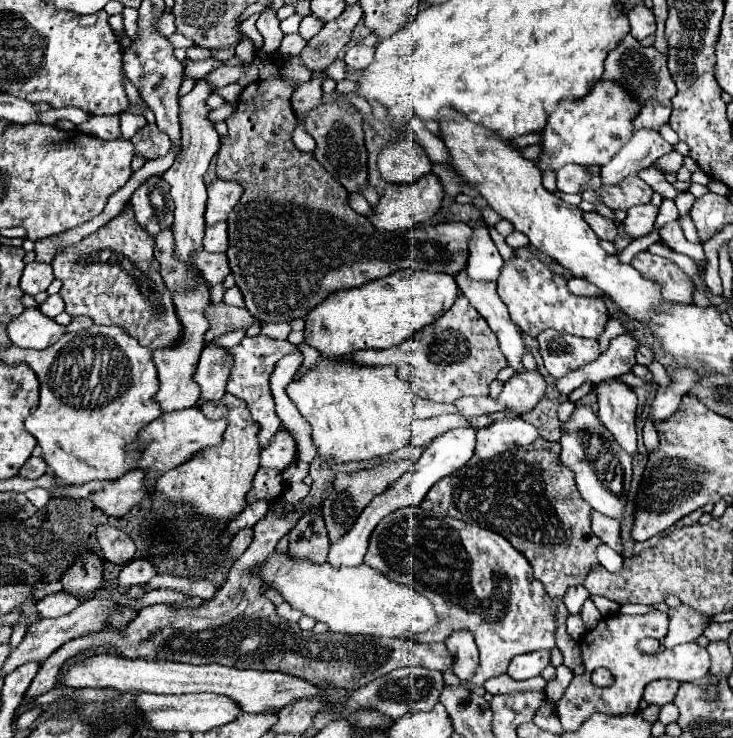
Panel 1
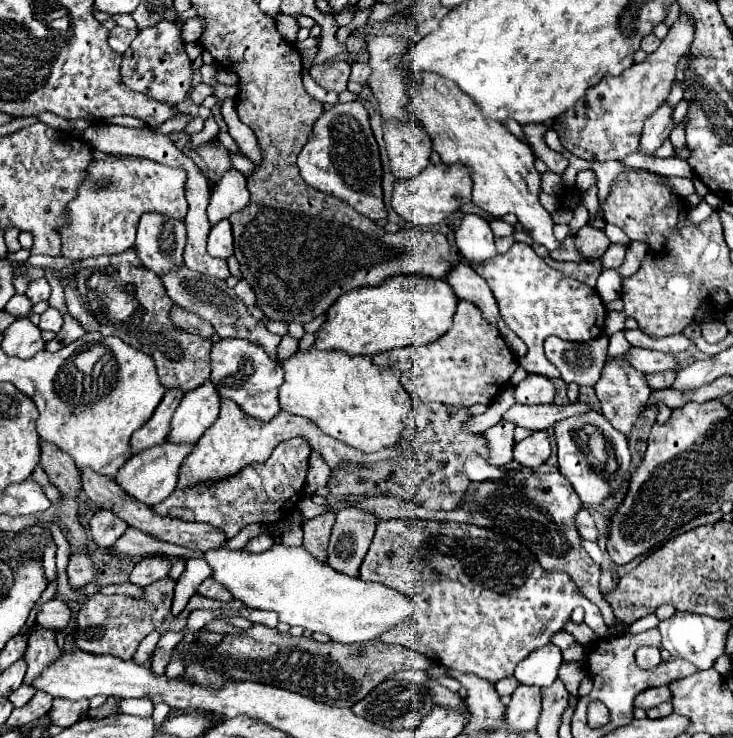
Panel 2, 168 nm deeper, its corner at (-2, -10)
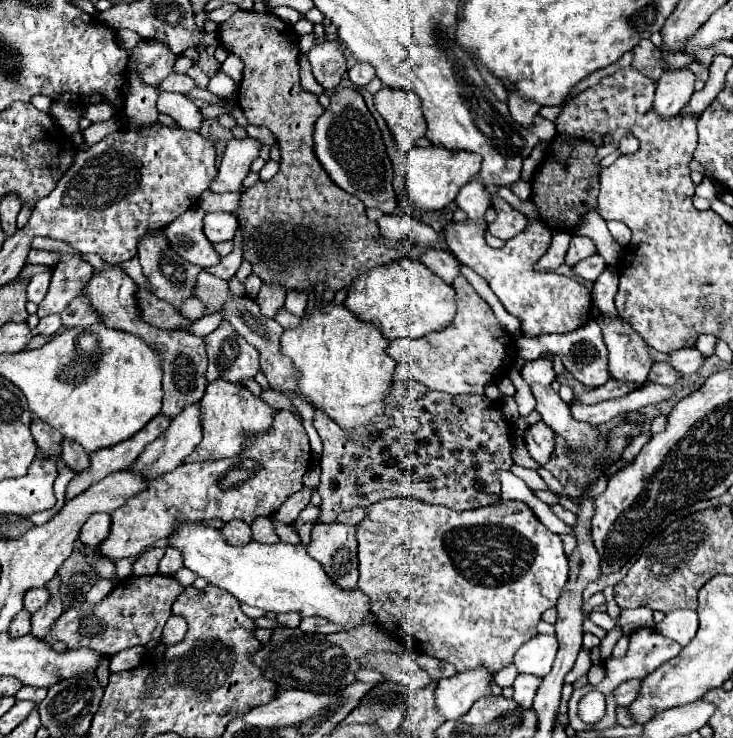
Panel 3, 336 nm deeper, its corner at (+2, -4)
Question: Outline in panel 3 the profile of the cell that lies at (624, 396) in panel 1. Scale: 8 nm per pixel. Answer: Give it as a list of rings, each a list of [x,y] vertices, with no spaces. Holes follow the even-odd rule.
[[[608,318],[608,322],[602,322],[600,326],[608,348],[610,378],[618,382],[644,384],[654,360],[650,358],[642,336],[618,318]]]

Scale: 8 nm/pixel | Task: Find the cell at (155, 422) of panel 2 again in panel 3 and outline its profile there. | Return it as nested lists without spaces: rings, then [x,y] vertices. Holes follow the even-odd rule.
[[[158,414],[154,416],[142,430],[138,430],[130,440],[124,440],[120,444],[114,444],[112,448],[104,448],[100,452],[94,452],[90,456],[90,468],[82,474],[76,474],[66,490],[66,500],[82,494],[88,486],[92,486],[94,482],[100,482],[104,476],[116,472],[116,470],[124,470],[128,468],[146,448],[146,444],[154,442],[170,424],[170,418],[166,414]]]

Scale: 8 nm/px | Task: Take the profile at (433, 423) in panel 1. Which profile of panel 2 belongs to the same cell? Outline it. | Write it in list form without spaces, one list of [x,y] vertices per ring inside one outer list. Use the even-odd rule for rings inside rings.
[[[222,398],[218,420],[204,432],[204,436],[196,444],[196,450],[192,454],[188,454],[188,458],[184,458],[184,462],[180,464],[178,488],[186,488],[190,484],[234,476],[244,466],[248,466],[252,462],[264,462],[264,458],[268,458],[272,454],[272,450],[282,440],[294,438],[294,436],[308,438],[312,450],[320,450],[330,468],[336,468],[342,462],[364,464],[364,462],[378,462],[378,460],[384,460],[384,458],[396,458],[398,460],[398,456],[402,460],[402,450],[398,450],[394,446],[378,450],[374,454],[360,454],[360,450],[352,450],[352,448],[344,446],[344,442],[336,442],[336,438],[328,438],[328,434],[318,430],[314,424],[310,424],[308,418],[300,418],[300,416],[294,416],[294,414],[288,414],[288,412],[280,410],[280,414],[276,414],[276,418],[272,422],[260,422],[260,420],[244,414],[240,410],[240,406],[236,406],[232,400]]]

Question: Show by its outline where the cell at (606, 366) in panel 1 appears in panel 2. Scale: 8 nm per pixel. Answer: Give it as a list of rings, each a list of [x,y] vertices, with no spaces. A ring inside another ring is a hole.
[[[630,348],[626,352],[626,360],[636,370],[642,370],[646,374],[656,374],[664,370],[678,370],[678,360],[674,354],[646,350],[646,348]]]

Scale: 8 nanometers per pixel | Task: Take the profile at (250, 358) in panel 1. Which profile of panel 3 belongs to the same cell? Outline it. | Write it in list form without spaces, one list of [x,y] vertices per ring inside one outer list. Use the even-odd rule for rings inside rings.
[[[228,322],[208,334],[204,342],[208,352],[208,382],[226,380],[244,386],[246,380],[254,380],[260,372],[256,348],[242,340]]]

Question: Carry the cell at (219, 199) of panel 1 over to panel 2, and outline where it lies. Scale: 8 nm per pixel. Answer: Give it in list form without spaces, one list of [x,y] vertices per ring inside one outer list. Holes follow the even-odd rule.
[[[230,168],[222,176],[222,180],[212,186],[208,218],[212,224],[216,224],[228,218],[232,212],[246,208],[248,202],[250,202],[250,192],[246,188],[246,176],[240,170]]]

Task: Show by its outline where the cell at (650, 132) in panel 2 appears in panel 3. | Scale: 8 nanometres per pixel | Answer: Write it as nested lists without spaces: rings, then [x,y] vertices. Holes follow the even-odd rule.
[[[686,68],[678,70],[676,76],[672,76],[670,72],[664,72],[656,86],[656,100],[652,106],[654,112],[662,120],[670,120],[672,116],[676,116],[680,108],[690,100],[694,92],[694,80],[696,76]]]

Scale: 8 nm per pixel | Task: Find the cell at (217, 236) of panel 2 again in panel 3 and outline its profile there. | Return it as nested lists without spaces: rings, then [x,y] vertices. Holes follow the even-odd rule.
[[[212,212],[204,218],[204,234],[212,244],[232,240],[238,230],[238,220],[230,212]]]

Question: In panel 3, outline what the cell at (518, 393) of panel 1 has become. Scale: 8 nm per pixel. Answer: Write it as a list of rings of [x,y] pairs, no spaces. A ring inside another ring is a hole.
[[[538,358],[532,362],[526,362],[520,370],[522,378],[526,384],[534,386],[534,384],[542,384],[542,386],[550,386],[556,378],[554,368],[552,368],[552,360],[548,358]]]

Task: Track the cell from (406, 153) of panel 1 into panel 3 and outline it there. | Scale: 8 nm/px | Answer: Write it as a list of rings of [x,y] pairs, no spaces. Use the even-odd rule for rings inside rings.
[[[382,88],[374,94],[374,106],[386,120],[402,154],[412,150],[416,140],[426,134],[426,120],[420,110],[420,100],[412,96],[412,92]]]

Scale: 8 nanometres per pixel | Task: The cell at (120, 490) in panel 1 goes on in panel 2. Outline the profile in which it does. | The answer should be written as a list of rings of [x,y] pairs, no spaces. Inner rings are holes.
[[[110,510],[94,512],[94,516],[90,518],[90,538],[100,548],[110,548],[126,532],[126,528],[128,524]]]

